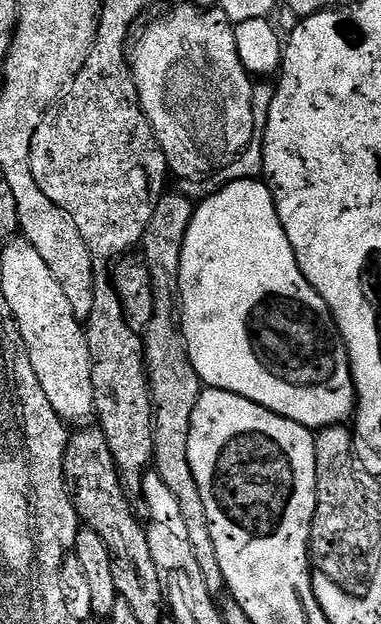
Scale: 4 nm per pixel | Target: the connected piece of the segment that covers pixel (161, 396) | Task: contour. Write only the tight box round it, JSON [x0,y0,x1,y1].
[142,193,225,597]

